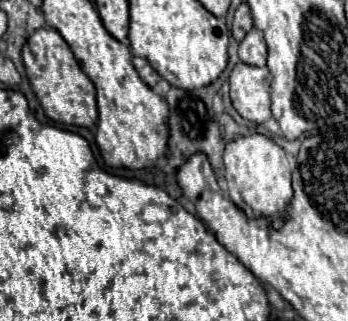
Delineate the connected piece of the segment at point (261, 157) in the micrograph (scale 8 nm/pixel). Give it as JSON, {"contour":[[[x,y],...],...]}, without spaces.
{"contour":[[[254,133],[246,137],[236,137],[230,141],[224,149],[224,169],[226,169],[226,183],[228,183],[228,195],[230,199],[246,213],[252,217],[260,215],[272,215],[272,223],[280,227],[280,207],[288,203],[292,197],[292,169],[288,165],[286,153],[280,145],[274,143],[274,139]]]}

